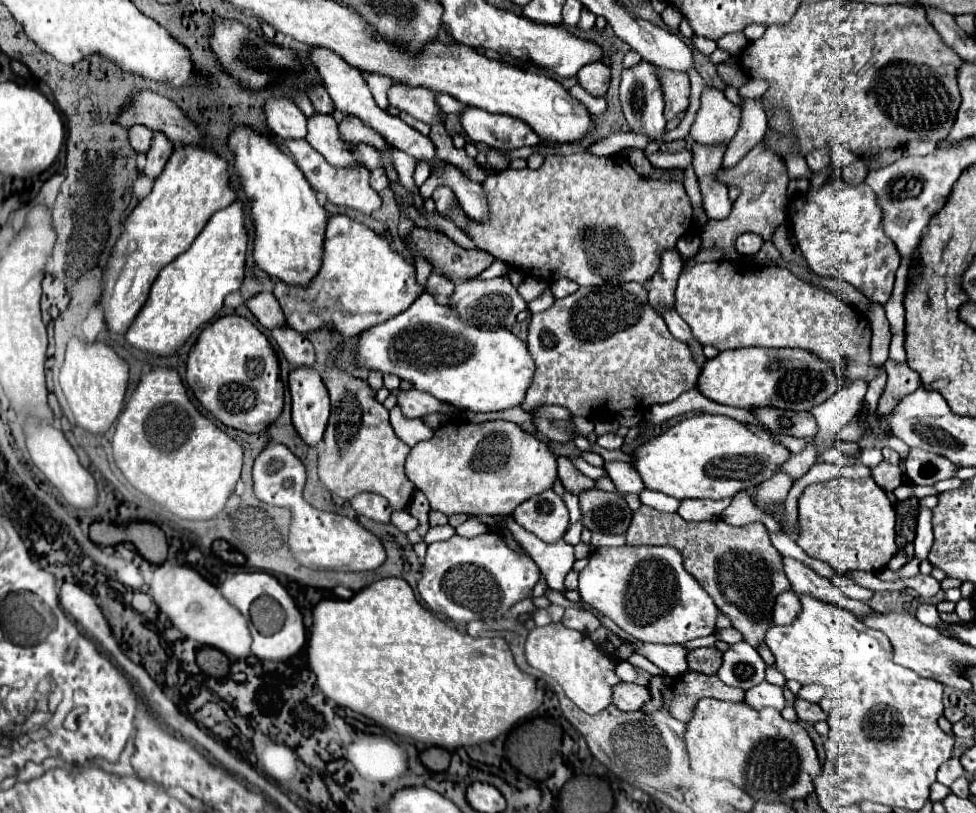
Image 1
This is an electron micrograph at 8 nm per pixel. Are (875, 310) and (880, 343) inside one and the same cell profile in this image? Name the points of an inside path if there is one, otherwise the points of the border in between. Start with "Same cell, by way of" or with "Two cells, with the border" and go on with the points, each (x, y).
Same cell, by way of (880, 327)

